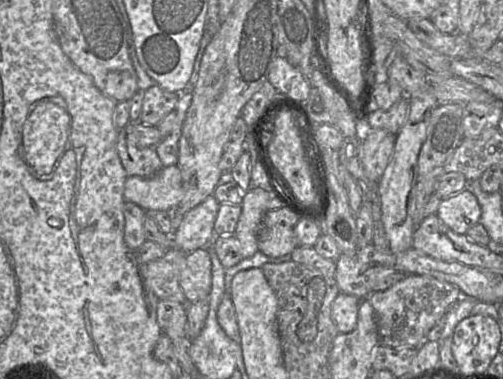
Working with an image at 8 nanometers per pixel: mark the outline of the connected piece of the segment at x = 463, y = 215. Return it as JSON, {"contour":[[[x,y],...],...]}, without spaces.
{"contour":[[[463,188],[441,199],[436,215],[450,229],[464,234],[479,223],[481,207],[475,194],[468,188]]]}

